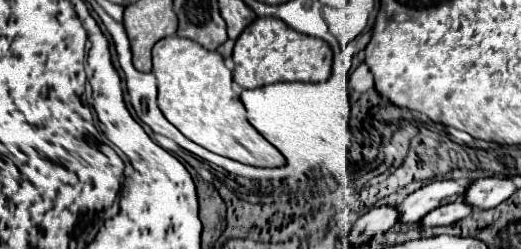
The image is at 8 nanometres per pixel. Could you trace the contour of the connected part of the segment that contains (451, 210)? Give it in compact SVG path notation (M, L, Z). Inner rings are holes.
M453 201L453 203L447 203L443 207L433 209L429 215L423 217L421 223L429 225L429 227L435 227L435 225L453 225L459 219L467 217L469 211L471 211L471 205L467 205L463 201Z

